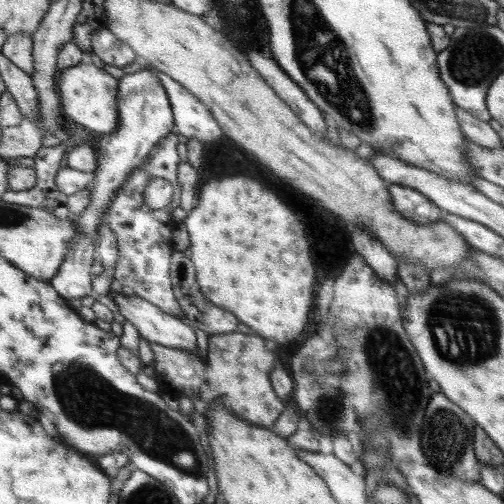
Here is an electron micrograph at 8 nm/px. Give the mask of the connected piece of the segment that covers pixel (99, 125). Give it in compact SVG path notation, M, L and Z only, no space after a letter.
M85 61L69 70L62 70L59 76L59 88L63 100L64 112L75 122L94 131L100 138L110 137L120 129L120 83L110 72Z

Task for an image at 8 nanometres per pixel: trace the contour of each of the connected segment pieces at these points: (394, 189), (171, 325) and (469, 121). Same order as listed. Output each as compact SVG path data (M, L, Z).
M390 184L392 200L398 212L416 224L432 224L442 219L442 210L418 189L400 184Z
M120 293L115 296L115 304L126 320L133 322L152 345L160 344L196 352L200 348L194 327L152 301L134 293L130 296Z
M456 104L455 108L457 112L456 120L459 120L460 130L468 138L468 141L490 149L501 148L501 138L498 132L491 128L489 122L475 118Z

